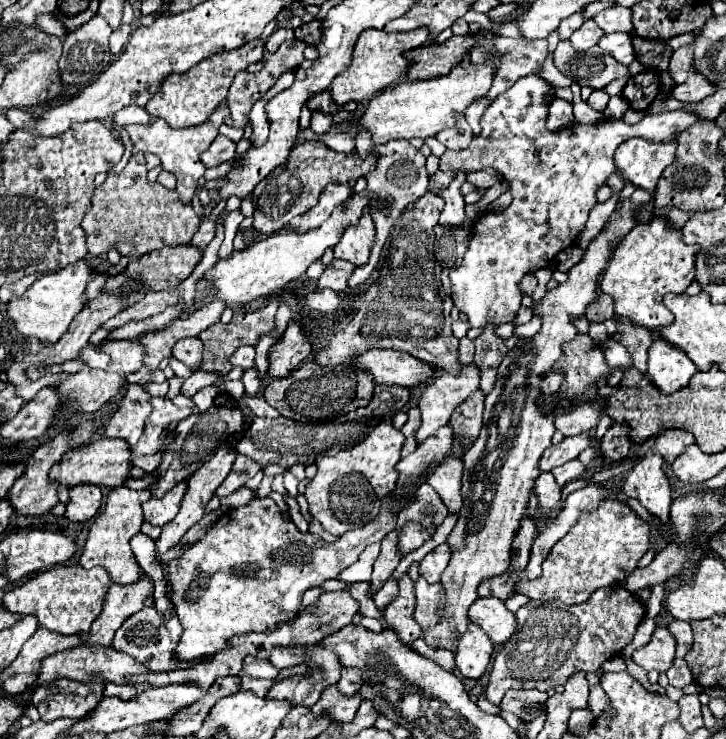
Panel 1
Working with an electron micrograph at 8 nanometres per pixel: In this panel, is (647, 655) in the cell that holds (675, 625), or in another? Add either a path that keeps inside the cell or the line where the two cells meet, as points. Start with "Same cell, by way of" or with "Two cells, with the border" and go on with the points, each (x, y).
Two cells, with the border (667, 627), (668, 630), (674, 635), (674, 638), (677, 642), (675, 658)

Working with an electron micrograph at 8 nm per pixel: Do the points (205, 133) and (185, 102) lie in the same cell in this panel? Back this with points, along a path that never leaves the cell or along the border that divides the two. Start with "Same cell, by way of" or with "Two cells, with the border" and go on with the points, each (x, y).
Two cells, with the border (151, 119), (164, 119), (175, 129), (197, 127), (197, 125), (209, 121), (212, 112), (219, 105), (226, 102)

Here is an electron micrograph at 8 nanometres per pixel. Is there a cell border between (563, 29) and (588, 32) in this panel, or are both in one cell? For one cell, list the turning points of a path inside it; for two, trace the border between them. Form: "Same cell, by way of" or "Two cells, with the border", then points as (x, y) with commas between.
Two cells, with the border (569, 40), (570, 36), (573, 36), (573, 33), (577, 32), (578, 28), (580, 28), (580, 26), (582, 26), (582, 24), (585, 21)

